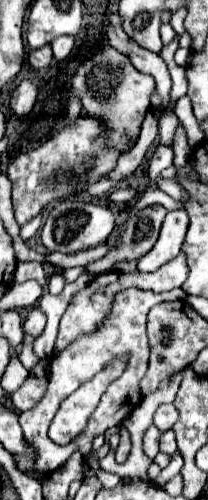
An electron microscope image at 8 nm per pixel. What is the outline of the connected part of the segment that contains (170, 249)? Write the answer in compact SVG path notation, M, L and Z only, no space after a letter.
M182 210L168 212L162 222L158 242L154 244L154 248L146 256L142 256L138 260L138 270L140 272L154 272L162 264L166 264L168 260L178 256L180 246L186 238L186 230L188 230L188 214Z

